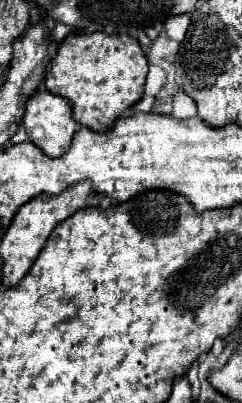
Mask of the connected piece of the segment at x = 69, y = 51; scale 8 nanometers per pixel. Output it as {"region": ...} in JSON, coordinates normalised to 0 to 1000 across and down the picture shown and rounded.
{"region":[[[393,77],[376,87],[293,82],[211,146],[211,171],[186,186],[186,216],[302,256],[310,300],[409,330],[459,320],[533,266],[583,251],[599,191],[607,146],[558,92],[442,87],[426,77]]]}

